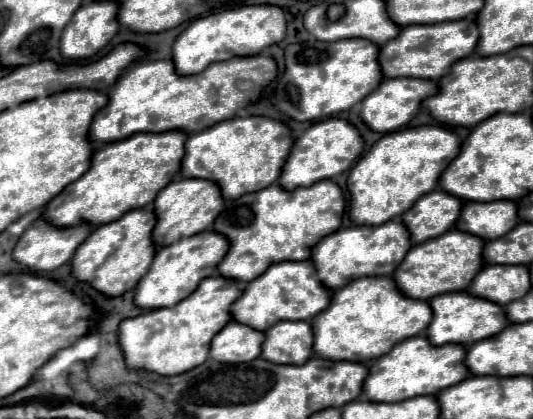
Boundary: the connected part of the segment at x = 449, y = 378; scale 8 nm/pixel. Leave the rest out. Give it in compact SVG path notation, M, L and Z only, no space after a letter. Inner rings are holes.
M425 335L409 337L397 343L389 353L379 357L369 365L369 375L363 381L363 395L369 401L405 401L417 395L435 395L437 391L457 385L469 371L463 365L465 349L461 345L441 345L433 347Z

